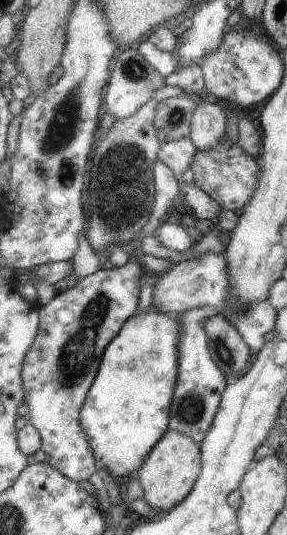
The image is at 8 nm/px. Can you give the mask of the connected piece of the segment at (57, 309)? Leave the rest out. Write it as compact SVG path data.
M159 158L155 162L156 200L155 208L147 228L139 235L137 243L131 246L131 261L123 267L113 267L108 270L99 270L96 274L83 278L80 284L71 291L58 293L47 304L39 306L41 318L40 332L28 351L26 362L23 366L23 385L25 403L29 407L28 422L32 423L43 438L43 448L48 455L49 463L64 473L69 479L77 483L85 484L86 479L99 472L97 460L91 449L87 433L83 424L80 424L80 413L88 391L95 381L106 347L123 330L124 323L138 314L138 302L140 302L140 278L147 272L140 259L138 243L147 236L154 235L154 231L162 224L162 218L170 210L170 206L176 206L180 199L180 186L178 186L175 172Z

